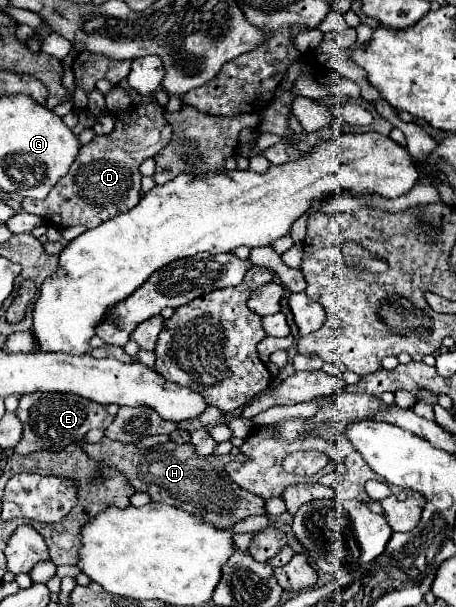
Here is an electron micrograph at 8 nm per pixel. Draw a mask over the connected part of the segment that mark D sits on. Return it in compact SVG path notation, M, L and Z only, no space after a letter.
M157 103L137 105L117 115L115 129L109 135L95 135L91 143L79 149L69 173L49 191L43 201L23 199L21 207L45 219L55 227L85 225L87 229L97 227L115 215L127 213L139 201L141 173L139 165L147 157L155 157L171 139L171 125L163 117L163 107Z

